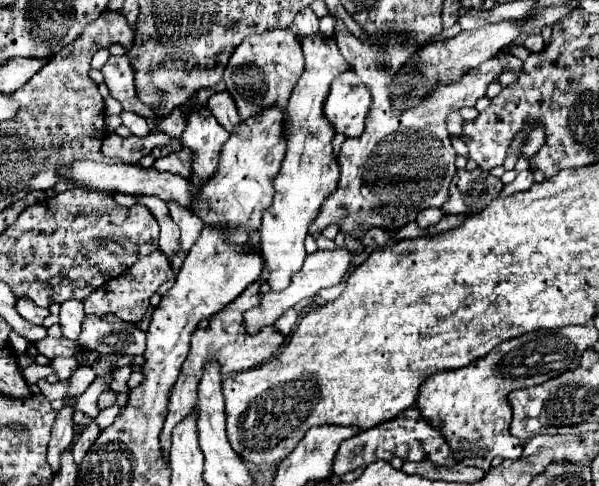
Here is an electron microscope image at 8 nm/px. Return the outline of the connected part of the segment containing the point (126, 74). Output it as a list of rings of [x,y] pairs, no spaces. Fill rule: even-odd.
[[[111,56],[101,72],[105,76],[105,84],[111,92],[111,96],[121,102],[123,110],[131,110],[143,118],[157,116],[153,106],[143,104],[135,96],[135,76],[133,76],[133,68],[131,68],[127,56]]]

